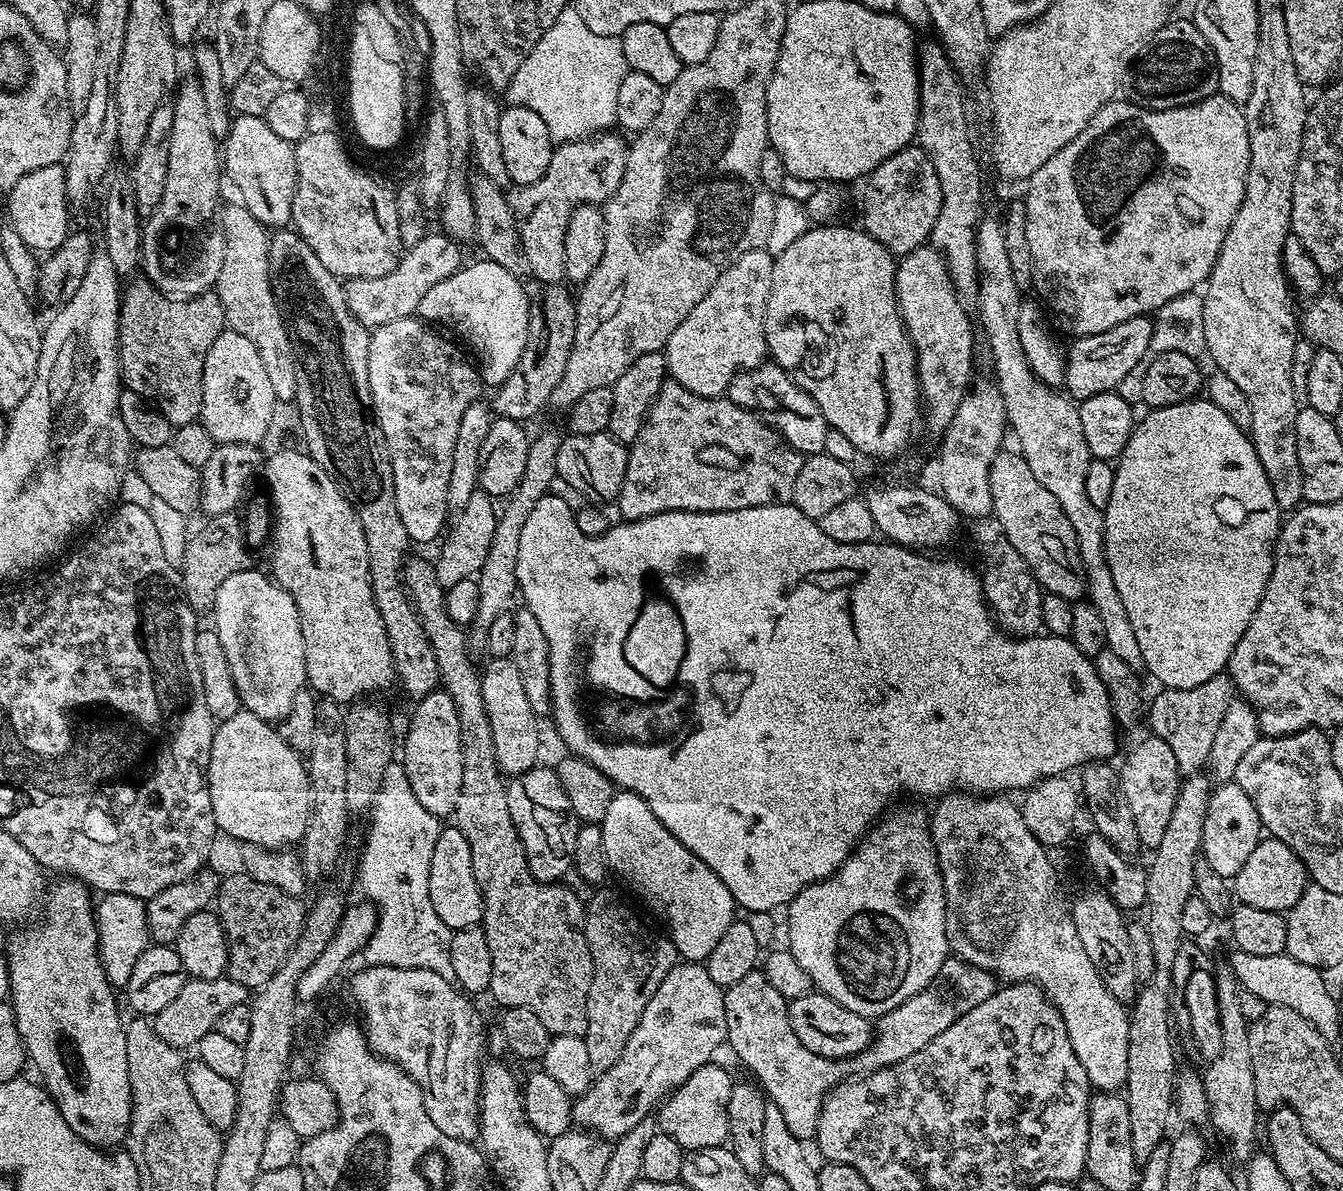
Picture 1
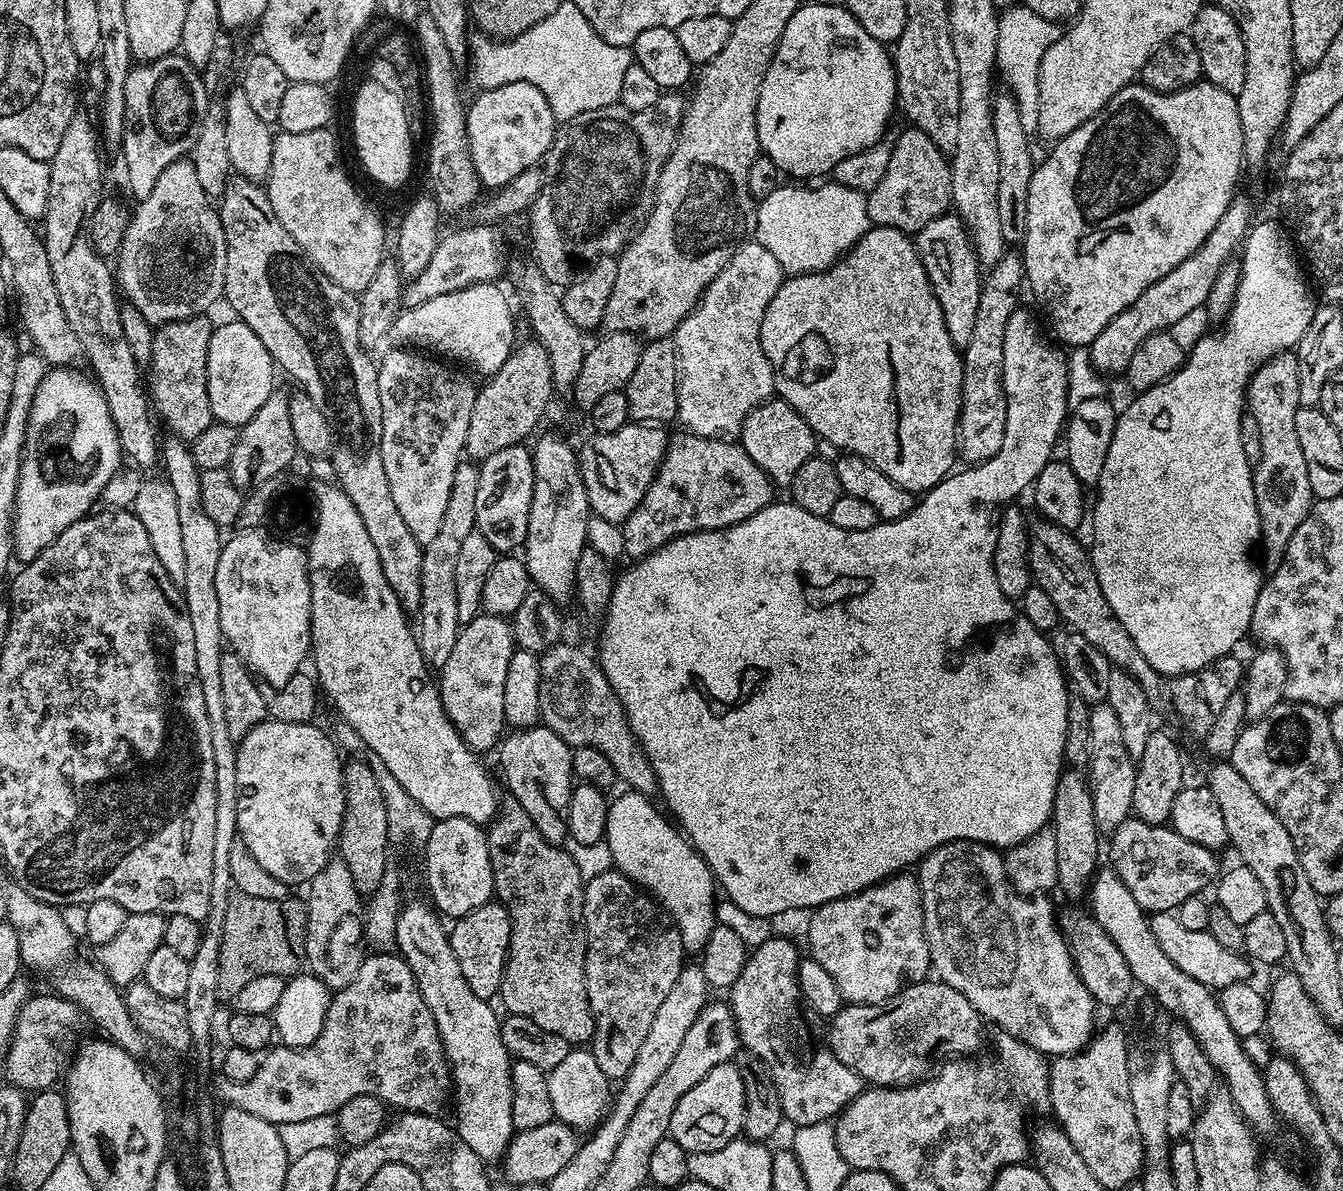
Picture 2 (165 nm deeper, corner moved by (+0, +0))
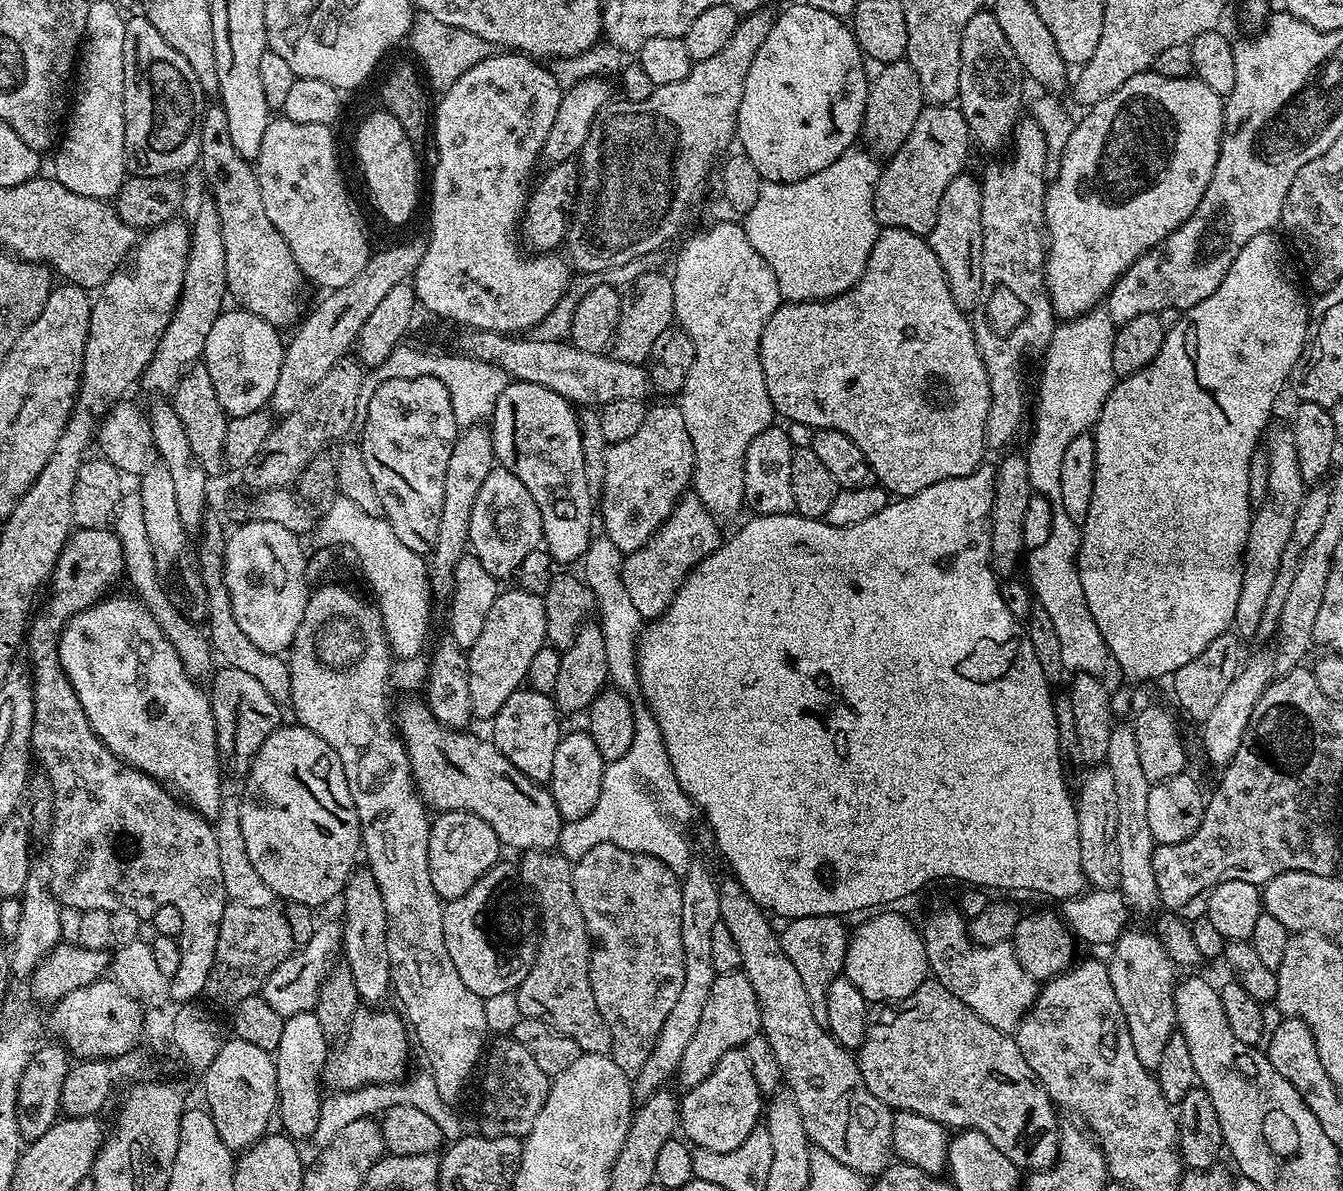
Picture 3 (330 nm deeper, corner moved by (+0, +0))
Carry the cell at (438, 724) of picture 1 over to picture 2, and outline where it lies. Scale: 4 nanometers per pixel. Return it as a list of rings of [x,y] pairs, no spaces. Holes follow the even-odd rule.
[[[481,614],[461,627],[450,658],[446,658],[443,668],[439,669],[442,706],[460,737],[477,754],[485,754],[491,748],[493,751],[505,735],[502,690],[515,648],[511,623],[503,616]]]

